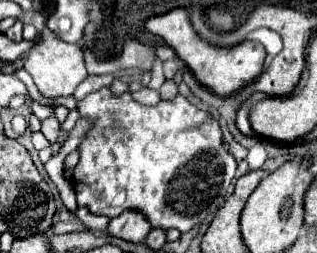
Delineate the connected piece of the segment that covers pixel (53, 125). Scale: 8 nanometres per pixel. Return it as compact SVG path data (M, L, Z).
M50 115L48 119L42 121L42 133L50 143L56 143L58 133L60 133L60 121L56 119L56 115Z

